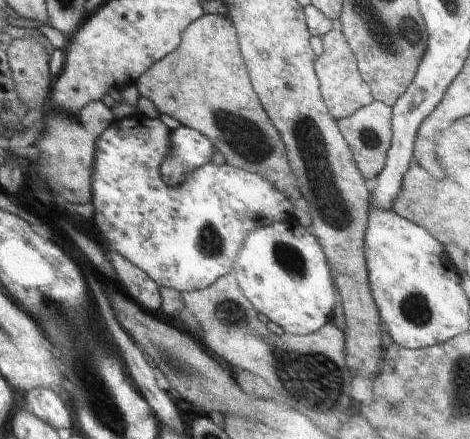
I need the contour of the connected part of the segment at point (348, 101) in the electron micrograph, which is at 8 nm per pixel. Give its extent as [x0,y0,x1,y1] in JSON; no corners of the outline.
[314,27,375,122]

